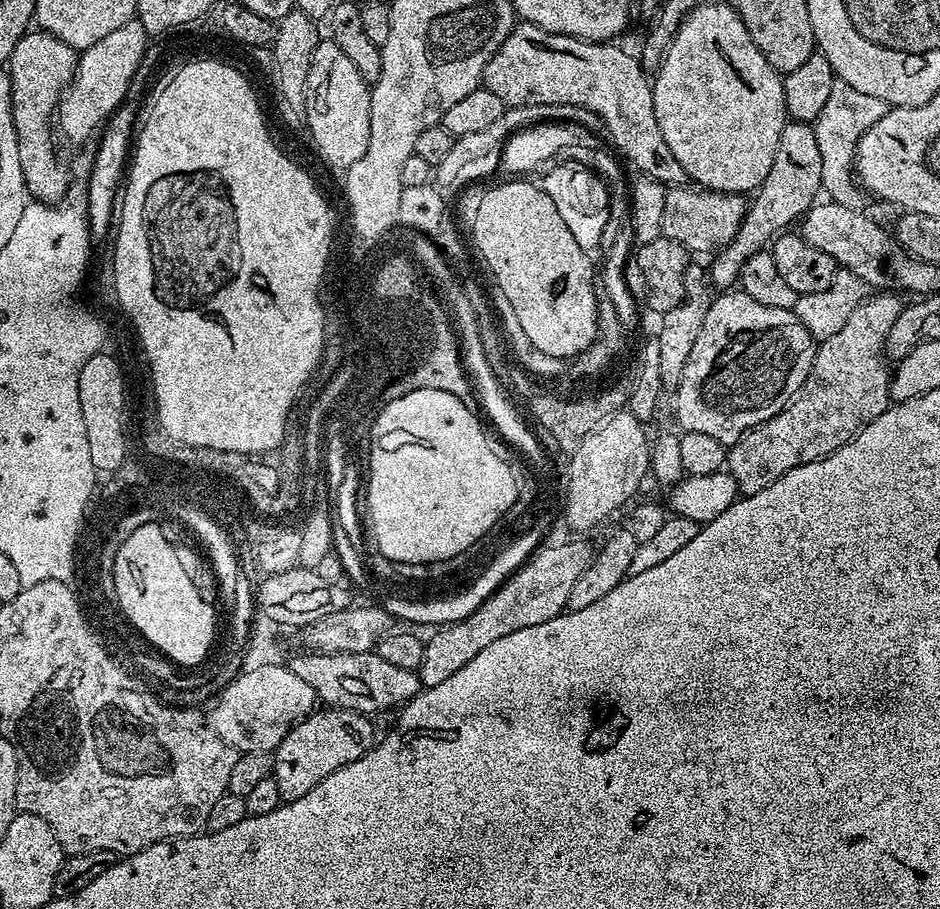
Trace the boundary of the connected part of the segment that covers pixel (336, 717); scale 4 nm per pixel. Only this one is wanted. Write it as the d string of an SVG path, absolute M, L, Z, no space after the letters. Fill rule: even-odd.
M321 707L307 716L276 747L272 761L272 776L278 784L281 801L287 802L310 794L326 774L334 774L342 766L362 758L373 746L372 724L363 712L351 712L345 708Z

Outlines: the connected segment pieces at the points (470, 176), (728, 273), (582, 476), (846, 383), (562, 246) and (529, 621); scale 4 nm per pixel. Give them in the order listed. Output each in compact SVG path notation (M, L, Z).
M555 104L554 106L518 106L517 108L505 107L502 118L497 118L486 130L478 130L474 134L457 136L450 146L450 154L442 158L440 164L435 165L434 180L441 189L460 188L471 180L480 180L488 176L492 171L496 172L500 167L500 155L503 154L504 144L516 132L524 128L536 127L539 124L572 123L581 124L582 127L596 130L601 127L601 122L588 108L582 106L566 106Z
M803 121L785 123L774 163L766 181L757 189L738 234L712 258L714 260L708 268L708 273L715 289L731 289L739 281L742 266L747 258L763 251L774 237L803 217L816 202L817 192L819 194L821 191L821 174L822 159L813 127Z
M623 410L581 442L581 453L575 463L571 463L568 491L562 496L562 516L574 533L588 534L584 532L614 515L639 490L644 475L649 475L650 436L644 433L644 428L635 414Z
M888 290L869 295L863 304L856 307L854 314L850 314L846 326L842 326L838 334L830 334L830 338L819 341L810 374L791 402L778 414L774 414L774 418L745 432L728 448L726 470L734 478L737 493L741 497L758 494L758 490L766 490L770 482L778 482L778 478L794 470L794 466L802 466L806 462L821 460L830 455L855 438L870 422L874 422L878 414L888 409L892 372L884 343L890 334L890 326L894 326L902 309L900 300L899 295Z
M524 178L509 179L509 184L500 184L490 189L477 202L470 240L474 248L476 243L485 266L492 271L496 279L495 287L500 288L514 306L518 322L522 322L522 330L526 330L530 342L534 342L542 354L553 355L554 358L565 360L577 357L594 342L599 330L598 284L594 279L594 260L582 246L578 246L577 239L570 234L566 223L562 222L550 195L544 192L539 183L527 184L526 181Z
M575 538L565 545L556 546L545 543L536 549L517 572L513 572L500 587L470 614L470 618L459 620L453 624L437 627L432 637L427 637L422 662L418 669L420 683L424 688L433 688L446 682L466 662L476 655L482 654L490 642L498 642L498 638L506 638L506 634L514 634L514 630L526 630L526 626L542 626L542 622L550 622L550 618L560 615L568 608L570 590L574 590L574 582L582 578L582 574L592 564L594 548L587 544L587 539Z

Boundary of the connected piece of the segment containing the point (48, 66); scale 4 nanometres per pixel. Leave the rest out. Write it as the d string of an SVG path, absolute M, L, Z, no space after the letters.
M30 30L21 38L18 46L14 46L14 54L6 63L6 70L12 78L12 117L18 138L18 158L22 162L24 184L28 188L29 197L41 204L59 205L63 201L60 199L68 192L68 172L56 157L56 148L52 145L52 128L54 132L54 117L60 106L60 98L76 79L77 59L77 49L62 42L62 38L43 30Z

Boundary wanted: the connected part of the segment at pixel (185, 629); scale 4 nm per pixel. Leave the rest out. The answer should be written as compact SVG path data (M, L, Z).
M159 523L143 524L138 526L126 538L116 552L113 562L114 590L116 601L124 613L125 618L154 648L161 648L172 652L176 660L185 660L192 664L192 660L200 660L204 656L204 648L214 646L216 636L216 612L200 597L192 576L186 565L180 561L174 545L168 541L168 536L159 528Z

